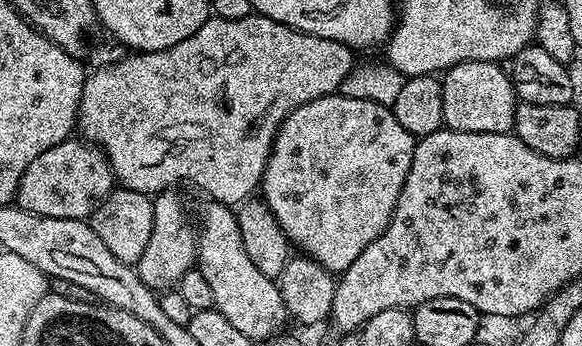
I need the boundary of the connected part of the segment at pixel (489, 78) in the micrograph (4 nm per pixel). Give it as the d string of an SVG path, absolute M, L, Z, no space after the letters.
M464 61L450 67L441 76L444 97L444 124L451 131L464 133L513 132L514 114L519 100L509 74L498 63Z

